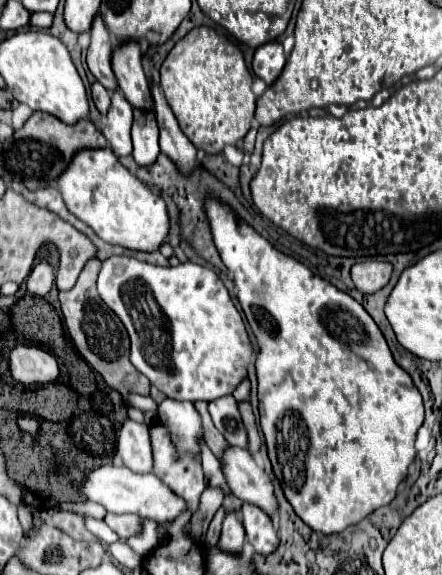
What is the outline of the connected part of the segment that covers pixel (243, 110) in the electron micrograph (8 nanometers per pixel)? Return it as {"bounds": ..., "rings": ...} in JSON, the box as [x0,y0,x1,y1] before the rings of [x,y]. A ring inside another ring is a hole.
{"bounds":[161,26,255,154],"rings":[[[209,26],[193,28],[173,46],[161,66],[161,88],[175,118],[179,120],[183,134],[207,154],[219,154],[227,144],[237,144],[249,132],[251,118],[255,114],[255,96],[251,92],[251,84],[253,78],[245,66],[243,52],[227,36],[217,34]]]}

